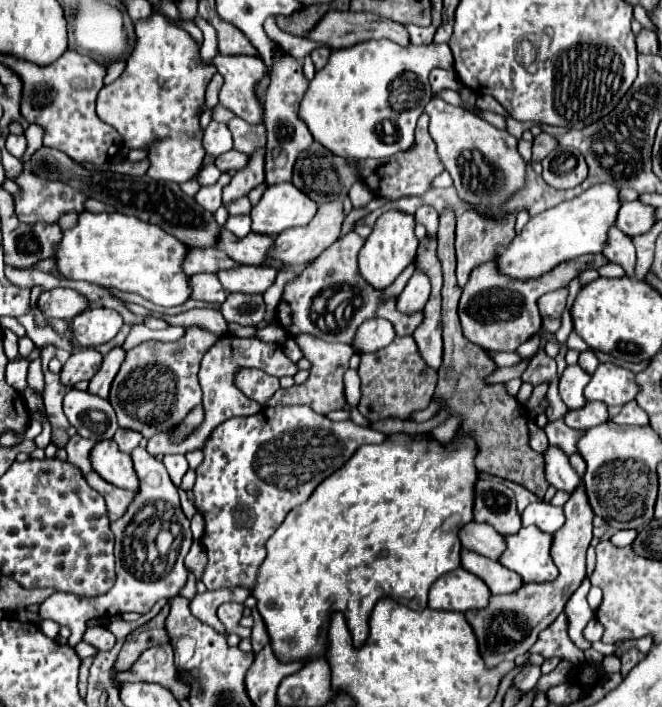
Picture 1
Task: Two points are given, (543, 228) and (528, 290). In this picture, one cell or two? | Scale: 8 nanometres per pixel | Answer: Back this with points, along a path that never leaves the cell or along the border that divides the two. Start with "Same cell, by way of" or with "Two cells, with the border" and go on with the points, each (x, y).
Two cells, with the border (495, 262), (498, 274), (506, 275), (506, 278), (526, 281), (541, 278), (545, 273), (556, 269), (561, 263), (577, 259)

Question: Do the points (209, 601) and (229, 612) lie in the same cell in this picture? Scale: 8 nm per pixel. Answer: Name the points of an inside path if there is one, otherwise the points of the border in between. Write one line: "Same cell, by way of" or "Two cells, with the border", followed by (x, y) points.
Two cells, with the border (223, 631), (224, 627), (217, 617), (218, 608), (223, 603), (228, 602), (243, 604)

